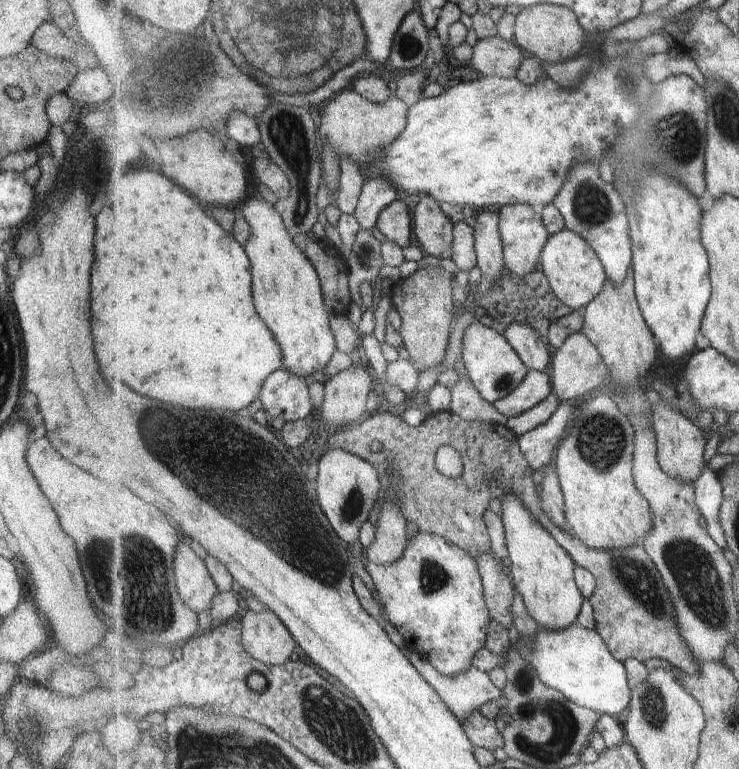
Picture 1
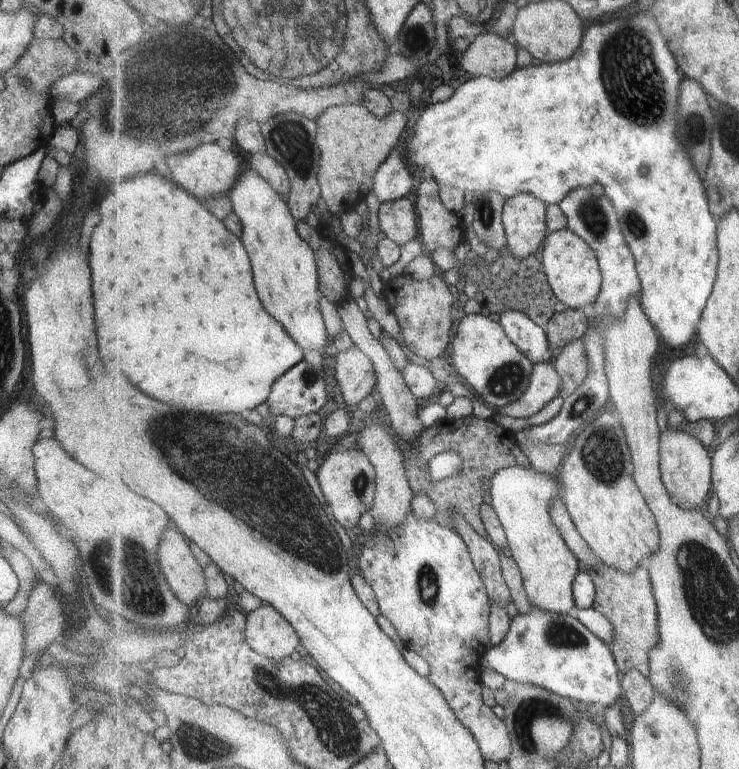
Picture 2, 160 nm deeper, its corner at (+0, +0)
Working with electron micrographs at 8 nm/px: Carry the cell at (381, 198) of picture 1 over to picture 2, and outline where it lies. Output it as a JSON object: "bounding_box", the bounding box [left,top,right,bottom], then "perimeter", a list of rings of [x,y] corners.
{"bounding_box":[373,149,413,203],"perimeter":[[[393,149],[389,158],[378,170],[374,178],[373,192],[382,203],[393,202],[411,194],[413,176],[407,165],[403,154]]]}

